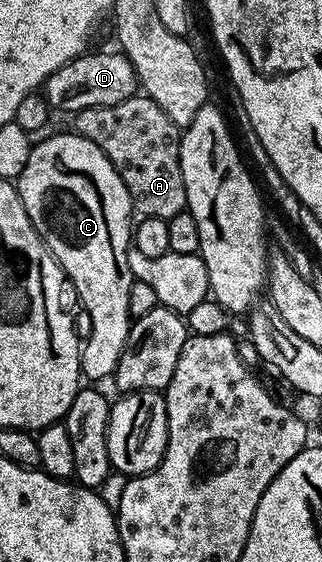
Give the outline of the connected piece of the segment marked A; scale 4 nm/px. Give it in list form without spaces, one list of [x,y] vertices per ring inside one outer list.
[[[133,95],[122,103],[83,109],[75,114],[74,121],[75,132],[93,141],[114,163],[114,171],[126,183],[133,214],[167,222],[187,210],[186,183],[180,166],[181,130],[158,103],[143,95]]]

